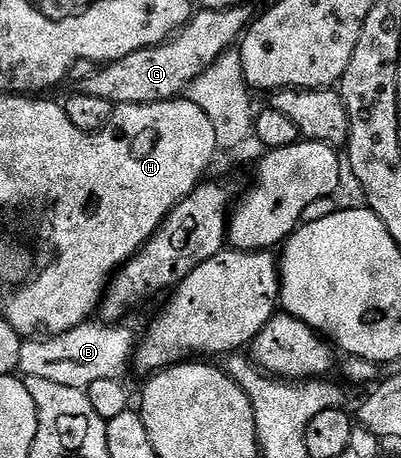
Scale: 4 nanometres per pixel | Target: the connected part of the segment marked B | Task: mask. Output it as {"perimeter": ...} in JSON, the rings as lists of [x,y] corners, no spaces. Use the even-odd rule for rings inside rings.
{"perimeter":[[[102,321],[94,322],[84,322],[60,336],[25,340],[19,356],[19,372],[25,378],[45,379],[49,380],[50,383],[59,383],[64,387],[74,387],[85,391],[91,383],[96,383],[101,379],[123,380],[128,369],[131,370],[134,361],[136,335],[122,327],[123,325]]]}

